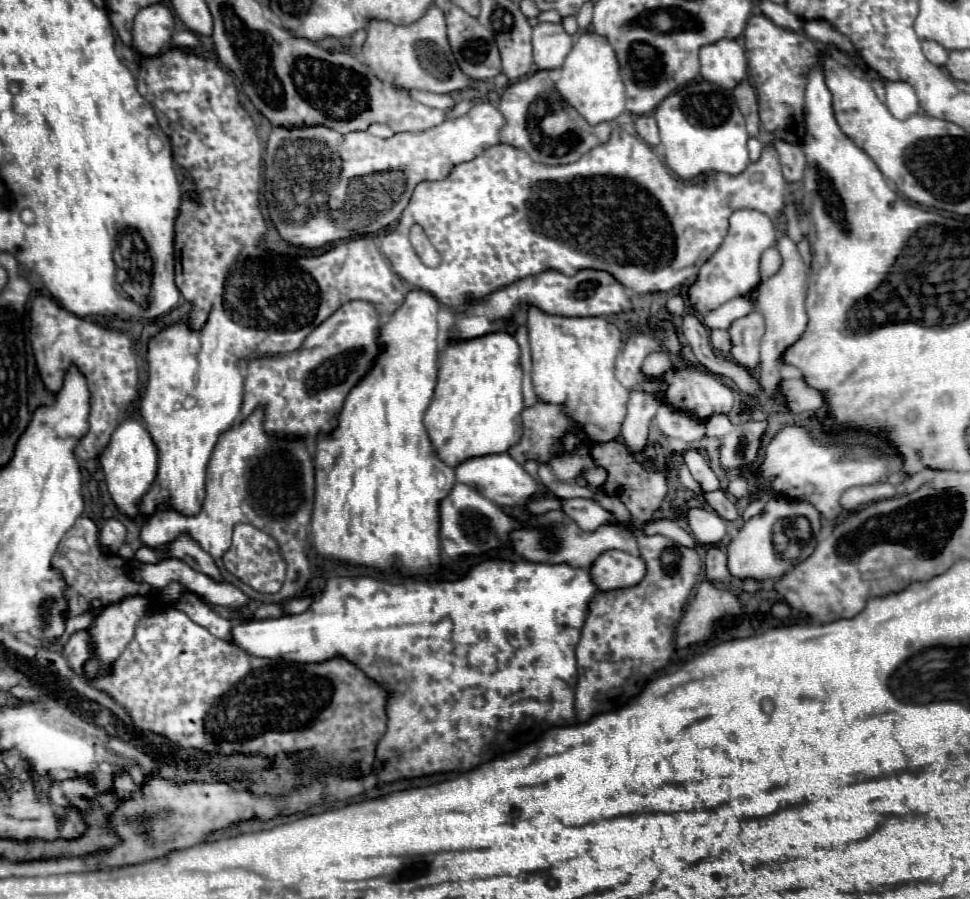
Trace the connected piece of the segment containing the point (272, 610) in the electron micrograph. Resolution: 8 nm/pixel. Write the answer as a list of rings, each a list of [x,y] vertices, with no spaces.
[[[262,605],[254,613],[254,619],[268,619],[268,617],[282,617],[280,605]]]

